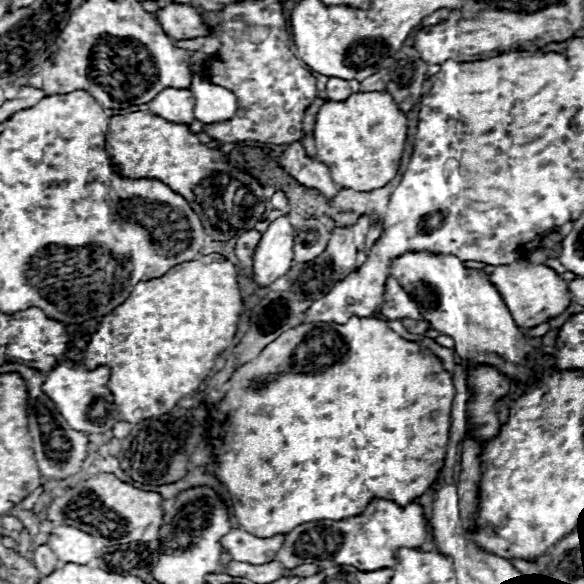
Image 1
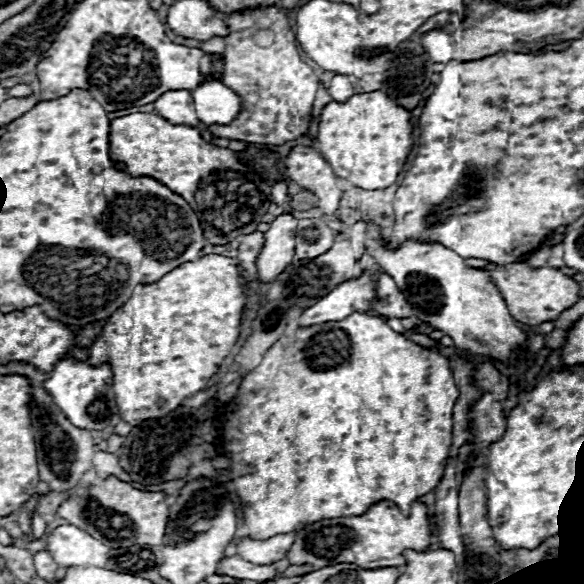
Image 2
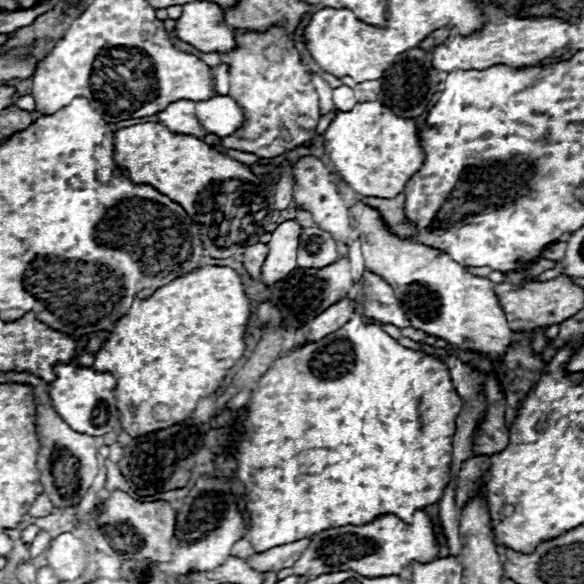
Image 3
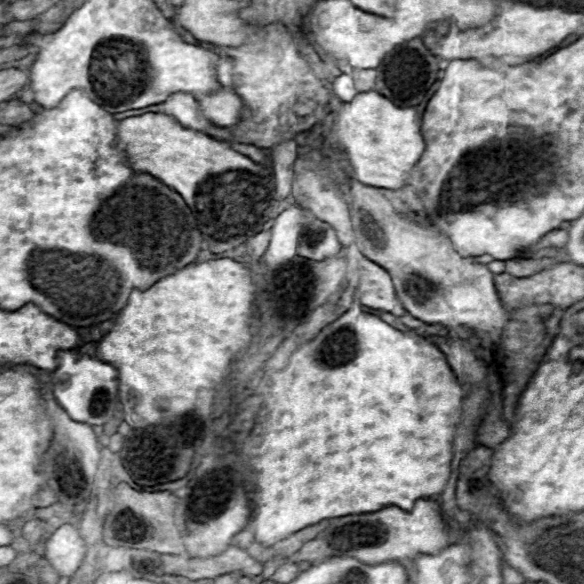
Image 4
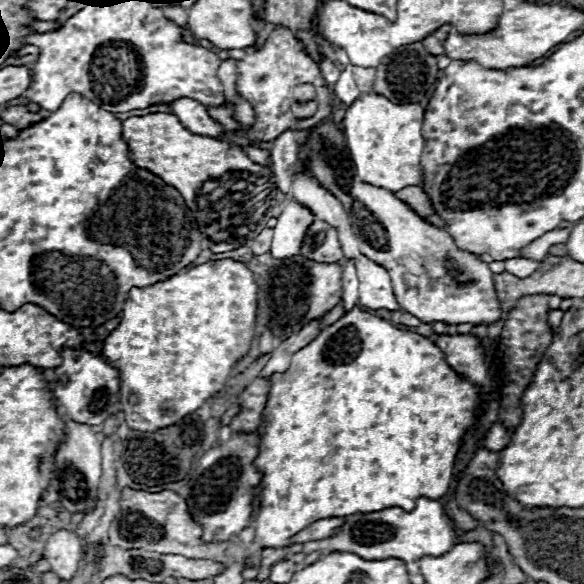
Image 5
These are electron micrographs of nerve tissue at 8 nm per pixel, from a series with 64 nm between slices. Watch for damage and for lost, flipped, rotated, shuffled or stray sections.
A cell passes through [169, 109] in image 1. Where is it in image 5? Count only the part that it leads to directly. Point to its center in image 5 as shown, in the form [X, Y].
[194, 116]

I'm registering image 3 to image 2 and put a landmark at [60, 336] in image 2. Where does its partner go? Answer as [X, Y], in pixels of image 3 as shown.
[60, 346]

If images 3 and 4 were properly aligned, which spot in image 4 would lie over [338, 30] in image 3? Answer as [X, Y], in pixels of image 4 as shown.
[337, 20]

